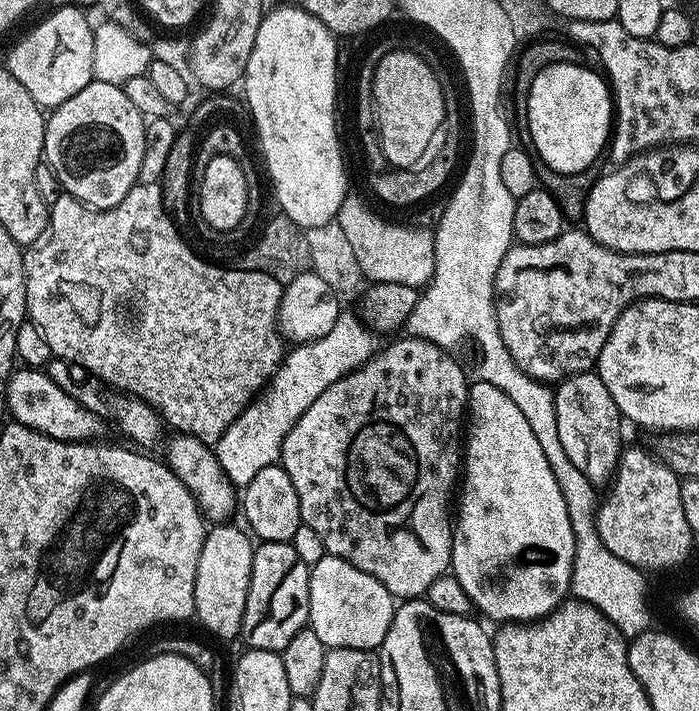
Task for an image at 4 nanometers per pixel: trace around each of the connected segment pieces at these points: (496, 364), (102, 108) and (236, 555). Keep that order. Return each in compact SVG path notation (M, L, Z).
M477 139L474 146L476 149L468 160L468 169L465 170L460 185L453 190L452 197L447 198L441 224L434 229L436 268L432 272L432 279L420 292L420 301L407 316L406 328L412 331L409 333L413 337L428 340L445 350L452 350L455 344L460 344L463 340L473 340L476 343L476 352L480 355L476 360L475 375L490 382L490 386L498 386L498 390L502 390L502 394L506 394L506 398L510 398L510 402L514 402L514 406L522 410L528 408L528 400L520 400L520 396L532 396L532 392L528 392L528 384L533 384L536 379L516 364L516 359L504 345L496 317L496 275L508 249L514 244L512 223L517 197L512 196L506 186L502 186L502 174L498 171L502 167L502 154L506 154L510 144L500 140L490 142Z
M93 79L74 98L51 109L44 125L43 159L52 167L52 173L67 195L81 200L89 208L113 208L126 198L126 194L138 182L138 166L142 166L142 146L146 118L126 98L123 87Z
M220 522L204 534L202 554L198 558L198 574L194 582L195 619L212 636L220 640L236 640L240 635L242 618L246 614L246 594L252 577L254 540L243 527Z

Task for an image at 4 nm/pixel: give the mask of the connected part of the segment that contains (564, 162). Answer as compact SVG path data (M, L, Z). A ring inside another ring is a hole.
M549 62L528 91L526 119L531 147L550 170L562 174L585 172L593 167L600 151L605 151L614 128L614 97L610 85L595 67L584 67L583 63Z

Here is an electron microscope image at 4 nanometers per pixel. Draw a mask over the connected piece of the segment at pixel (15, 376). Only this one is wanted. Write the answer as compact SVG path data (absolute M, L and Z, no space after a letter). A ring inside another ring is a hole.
M27 366L19 370L12 372L7 386L7 411L15 423L25 424L55 440L86 442L95 437L92 435L102 427L100 417L80 405L71 391L60 388L44 370Z

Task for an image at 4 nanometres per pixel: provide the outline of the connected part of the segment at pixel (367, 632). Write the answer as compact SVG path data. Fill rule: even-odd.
M324 555L318 563L311 565L308 577L310 578L310 614L308 624L322 638L325 648L367 648L379 649L380 643L386 638L386 630L390 630L392 616L397 610L394 597L382 586L378 578L350 566L337 556Z

